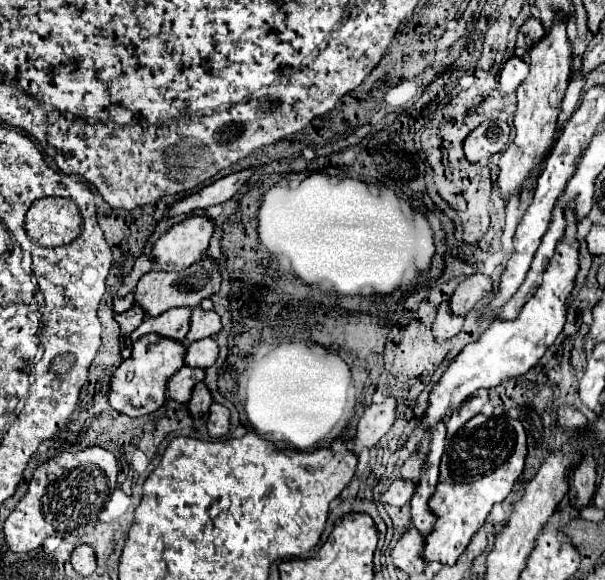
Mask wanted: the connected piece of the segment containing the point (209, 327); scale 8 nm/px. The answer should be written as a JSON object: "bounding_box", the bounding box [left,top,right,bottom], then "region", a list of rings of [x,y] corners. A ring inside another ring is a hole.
{"bounding_box":[186,307,222,341],"region":[[[194,307],[190,315],[190,331],[186,335],[188,341],[198,341],[204,337],[212,337],[222,329],[220,317],[214,311],[204,311],[202,307]]]}

